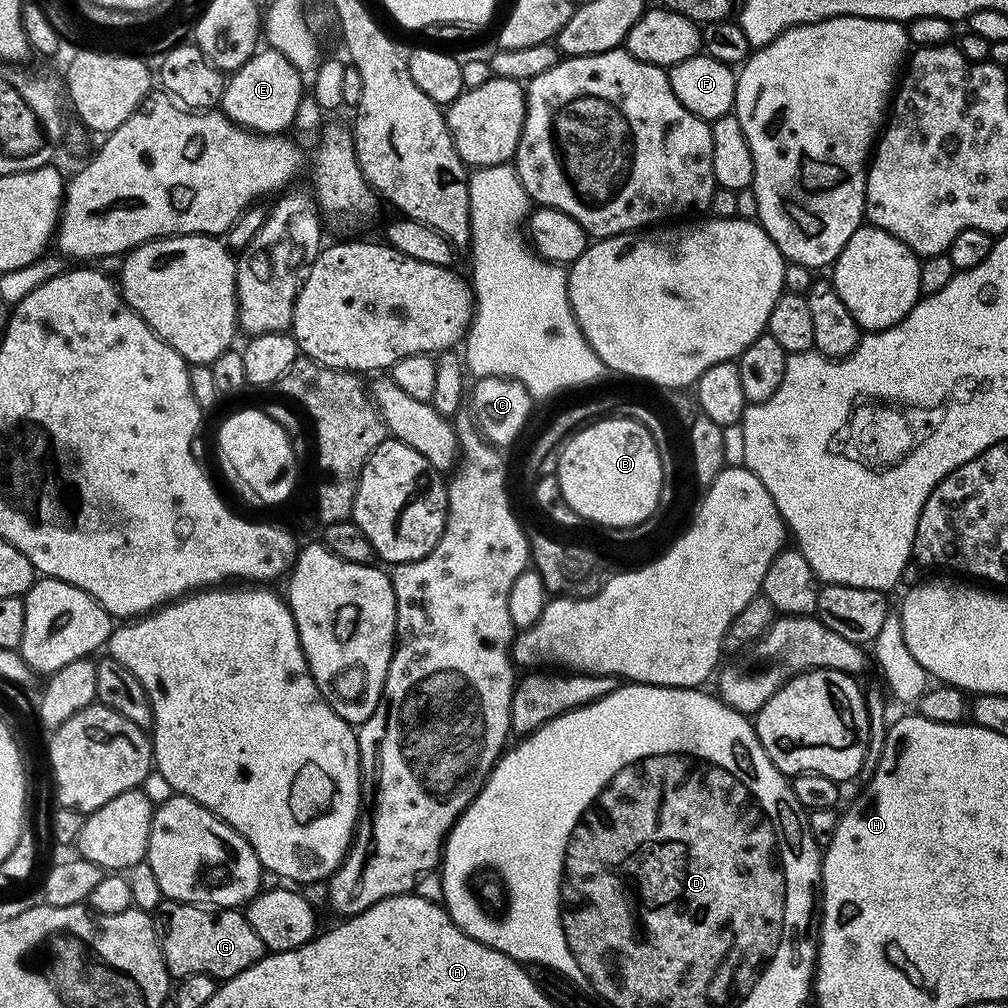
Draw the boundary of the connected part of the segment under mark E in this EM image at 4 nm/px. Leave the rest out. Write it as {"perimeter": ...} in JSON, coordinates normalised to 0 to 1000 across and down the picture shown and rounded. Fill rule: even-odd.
{"perimeter":[[[262,46],[252,53],[235,71],[225,76],[217,106],[239,127],[247,131],[282,133],[293,124],[296,101],[304,94],[300,72],[276,50]]]}

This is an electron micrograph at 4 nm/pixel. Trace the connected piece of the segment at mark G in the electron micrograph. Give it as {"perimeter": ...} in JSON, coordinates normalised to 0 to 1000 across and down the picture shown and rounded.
{"perimeter":[[[164,892],[153,906],[153,916],[159,945],[171,970],[204,966],[221,974],[240,966],[240,962],[252,958],[264,947],[260,931],[252,927],[252,919],[248,919],[238,903],[215,903],[209,899],[179,897],[176,893]]]}

